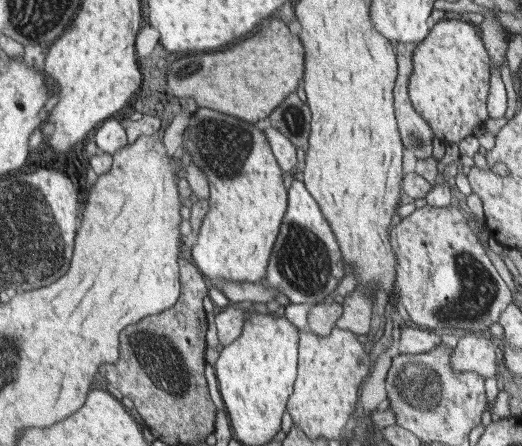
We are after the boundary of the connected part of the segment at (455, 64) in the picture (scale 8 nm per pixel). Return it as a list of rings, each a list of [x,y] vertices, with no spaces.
[[[440,19],[413,51],[413,72],[409,79],[409,98],[413,108],[428,122],[434,136],[446,144],[460,143],[472,130],[484,126],[488,117],[486,99],[490,91],[491,59],[477,27],[471,22]]]

